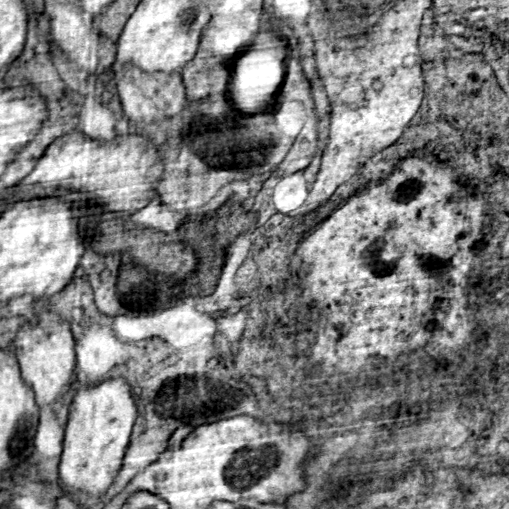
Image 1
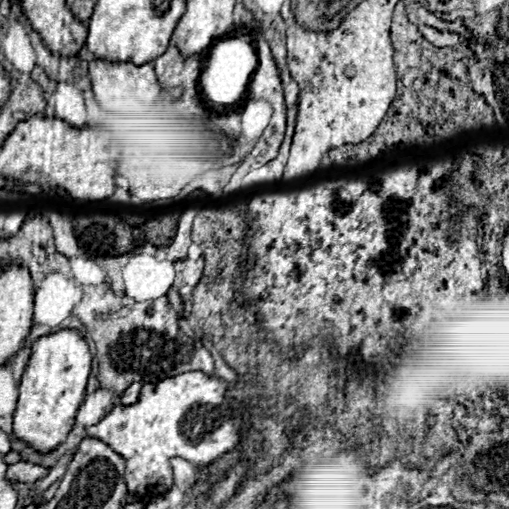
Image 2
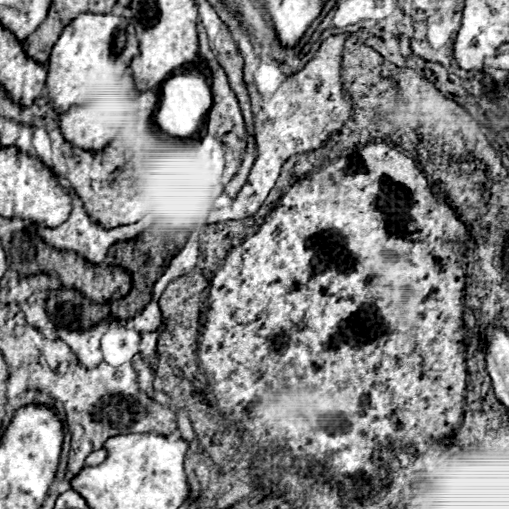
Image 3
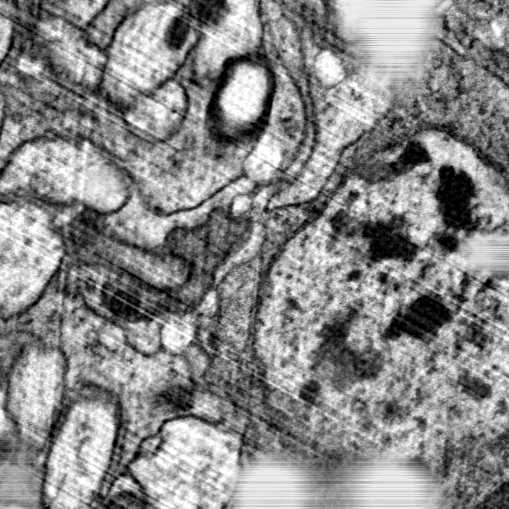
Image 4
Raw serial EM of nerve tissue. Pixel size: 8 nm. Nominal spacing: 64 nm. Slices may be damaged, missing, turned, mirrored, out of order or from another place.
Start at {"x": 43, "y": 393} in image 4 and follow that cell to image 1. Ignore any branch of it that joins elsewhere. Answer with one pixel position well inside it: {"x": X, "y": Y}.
{"x": 47, "y": 352}

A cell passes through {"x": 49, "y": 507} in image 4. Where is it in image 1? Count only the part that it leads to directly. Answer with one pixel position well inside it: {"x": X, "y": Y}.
{"x": 100, "y": 421}

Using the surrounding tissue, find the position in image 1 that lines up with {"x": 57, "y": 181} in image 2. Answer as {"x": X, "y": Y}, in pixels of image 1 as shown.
{"x": 88, "y": 196}

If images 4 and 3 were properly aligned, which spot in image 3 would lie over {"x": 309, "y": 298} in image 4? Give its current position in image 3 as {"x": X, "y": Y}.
{"x": 250, "y": 313}

